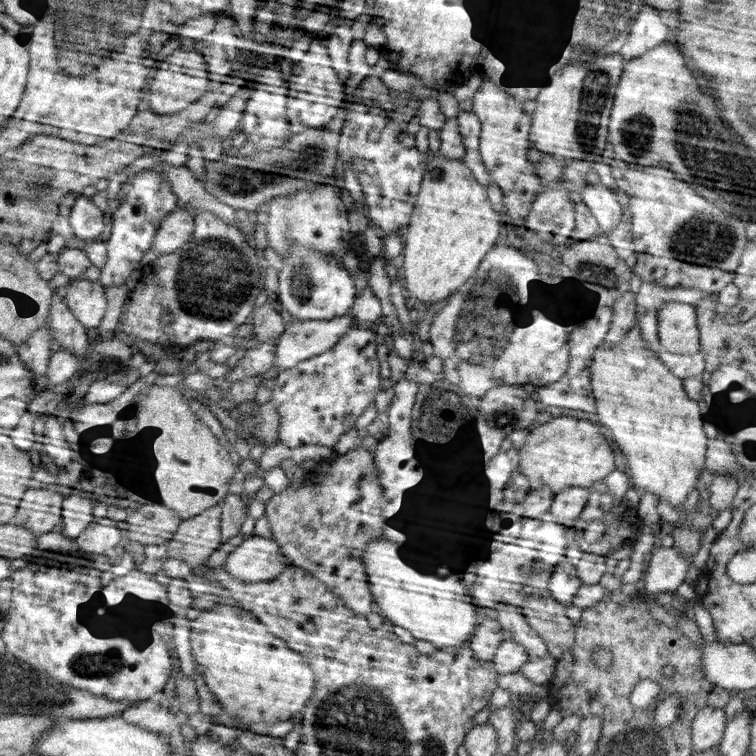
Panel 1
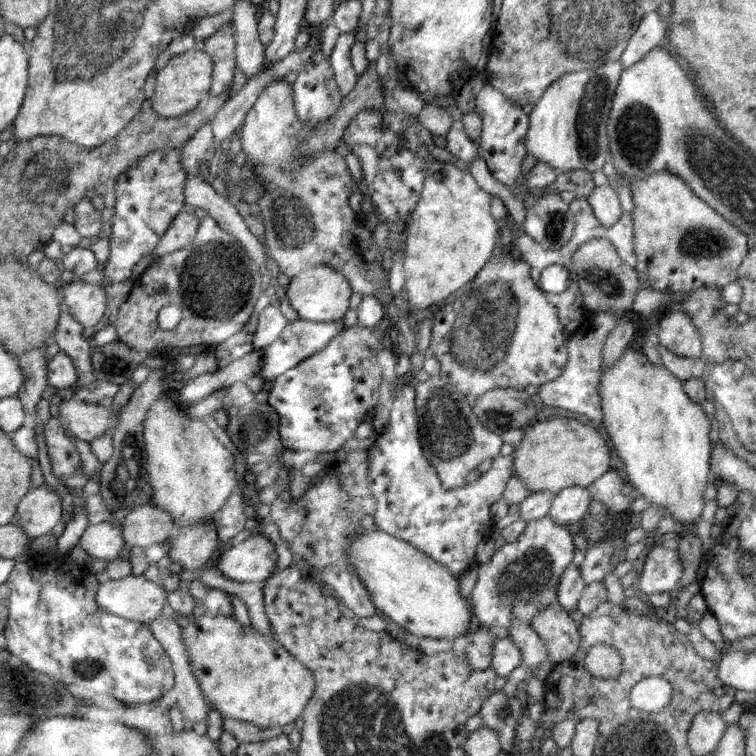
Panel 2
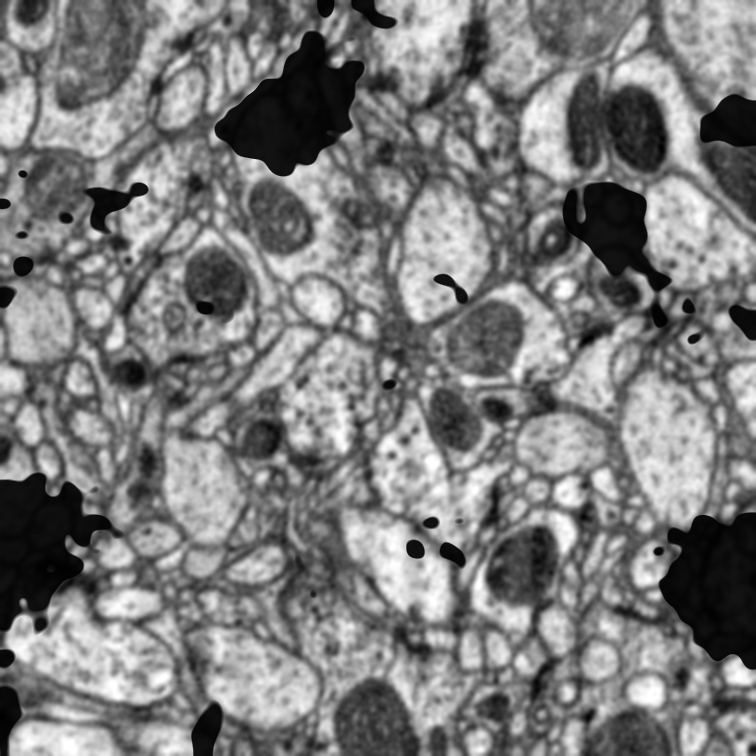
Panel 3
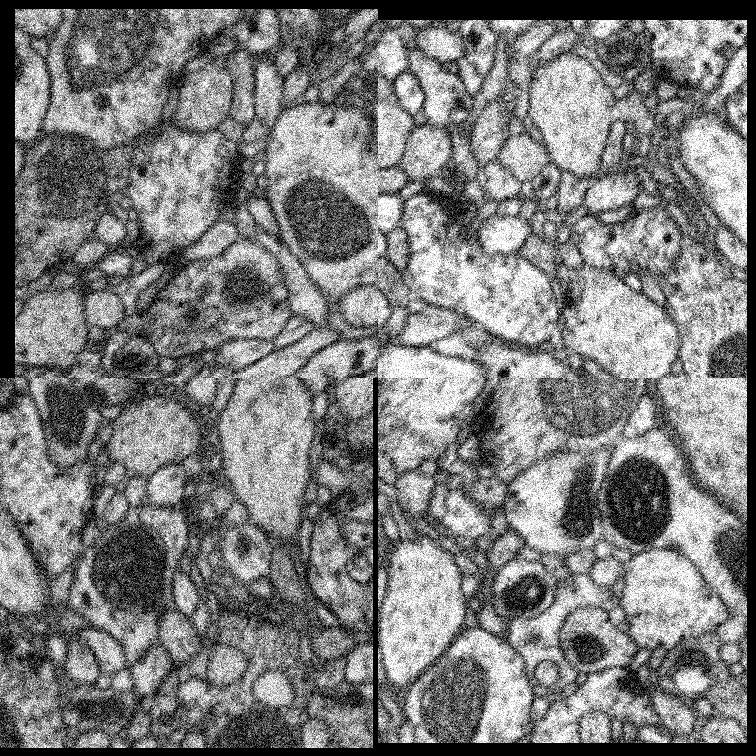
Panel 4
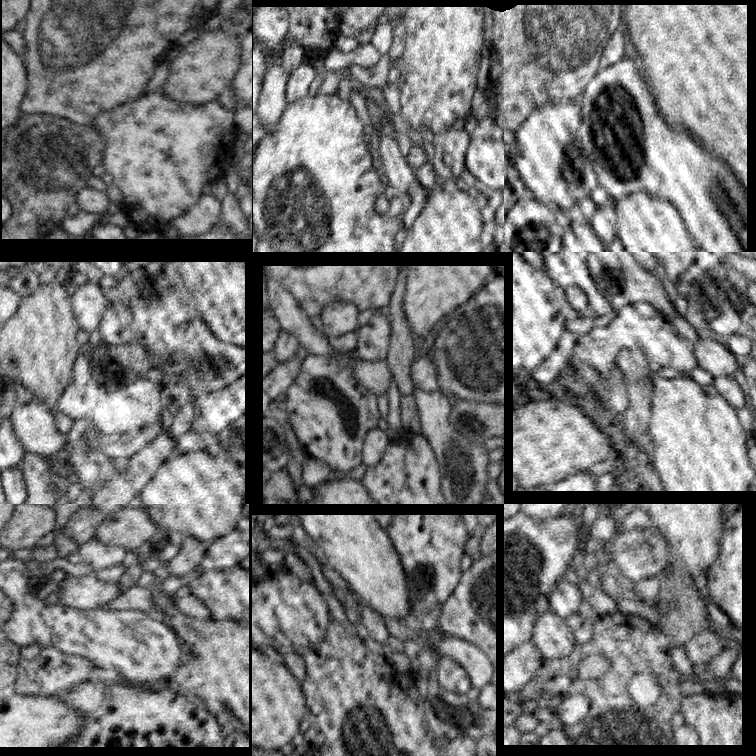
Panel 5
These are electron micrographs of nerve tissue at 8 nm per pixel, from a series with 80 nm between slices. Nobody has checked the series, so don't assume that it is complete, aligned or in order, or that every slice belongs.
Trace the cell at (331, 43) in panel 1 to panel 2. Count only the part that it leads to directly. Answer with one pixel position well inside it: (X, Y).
(346, 78)

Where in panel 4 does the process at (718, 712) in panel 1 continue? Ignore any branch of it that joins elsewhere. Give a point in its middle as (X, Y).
(315, 738)

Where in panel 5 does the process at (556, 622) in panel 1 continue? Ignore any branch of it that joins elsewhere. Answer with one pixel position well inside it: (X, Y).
(552, 635)

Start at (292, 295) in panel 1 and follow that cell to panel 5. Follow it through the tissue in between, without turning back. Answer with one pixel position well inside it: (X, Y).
(339, 319)

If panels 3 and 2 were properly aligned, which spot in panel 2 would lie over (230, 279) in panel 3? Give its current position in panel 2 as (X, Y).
(235, 281)

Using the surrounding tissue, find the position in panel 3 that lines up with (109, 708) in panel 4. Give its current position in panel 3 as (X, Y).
(492, 703)

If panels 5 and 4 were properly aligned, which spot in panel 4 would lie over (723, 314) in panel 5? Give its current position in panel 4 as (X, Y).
(695, 674)

